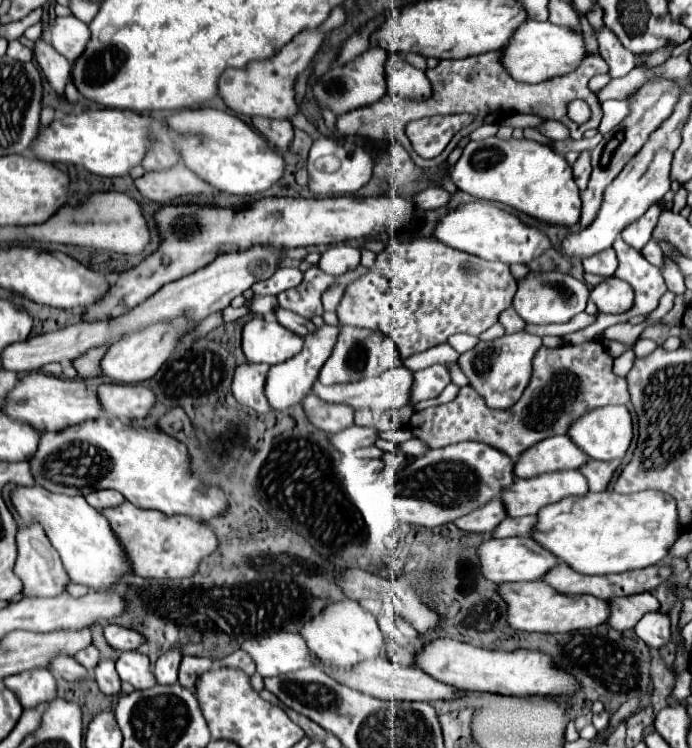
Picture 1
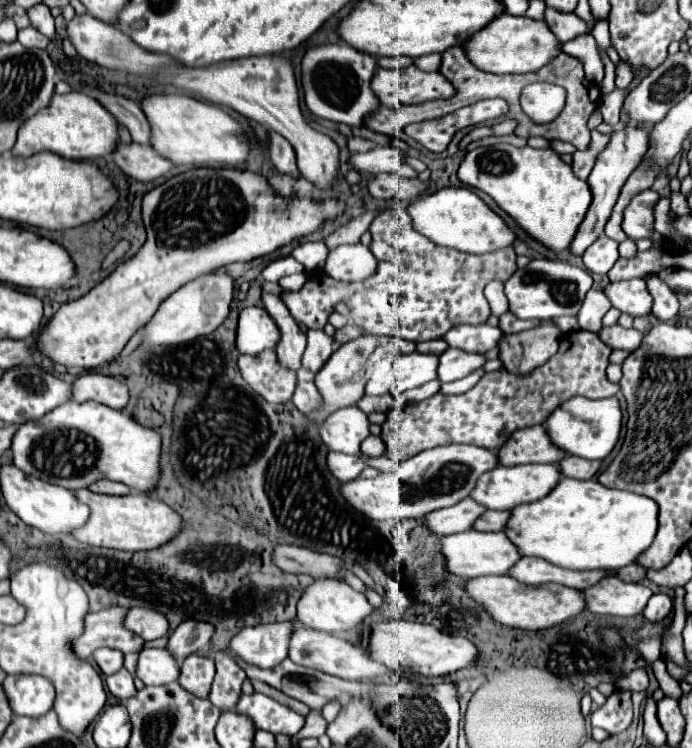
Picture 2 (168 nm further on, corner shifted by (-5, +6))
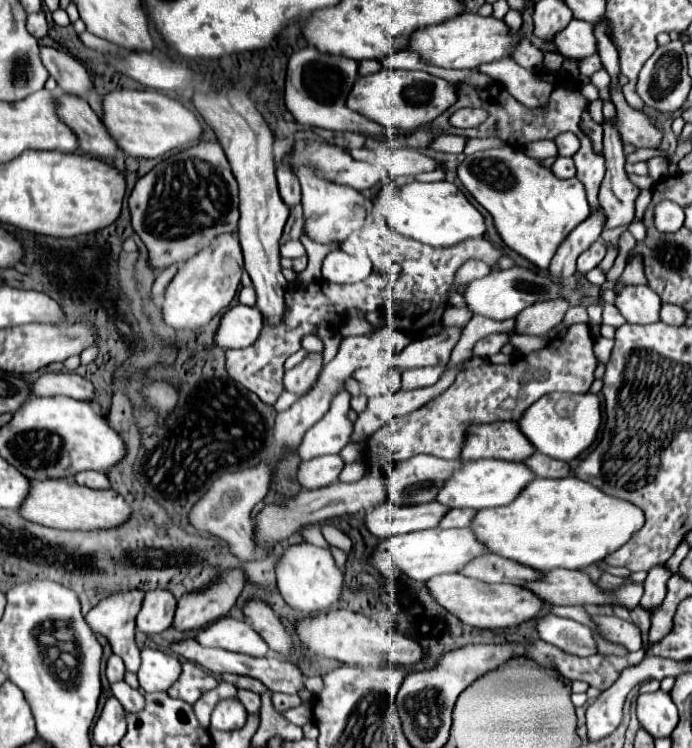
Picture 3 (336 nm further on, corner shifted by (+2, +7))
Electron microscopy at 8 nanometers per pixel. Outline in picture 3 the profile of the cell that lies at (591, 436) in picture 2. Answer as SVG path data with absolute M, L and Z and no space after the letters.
M547 394L545 398L539 398L531 408L527 408L519 420L521 432L537 448L537 452L565 462L579 458L595 442L599 426L601 400L597 394Z

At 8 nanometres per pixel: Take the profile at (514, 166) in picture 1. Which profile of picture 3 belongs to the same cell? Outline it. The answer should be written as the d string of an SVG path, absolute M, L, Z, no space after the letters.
M513 146L467 156L459 164L457 176L473 198L491 212L503 242L541 270L549 268L561 240L591 212L585 188L577 178L559 180L549 168Z

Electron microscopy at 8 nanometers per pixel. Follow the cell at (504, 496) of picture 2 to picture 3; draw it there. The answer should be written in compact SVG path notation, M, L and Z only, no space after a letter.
M463 460L463 468L457 470L445 482L445 486L437 494L437 500L445 506L451 506L451 508L473 508L473 510L507 506L535 478L537 478L537 474L533 474L533 470L529 470L529 466L525 462L505 462L505 460L473 460L473 462L467 462L467 460Z

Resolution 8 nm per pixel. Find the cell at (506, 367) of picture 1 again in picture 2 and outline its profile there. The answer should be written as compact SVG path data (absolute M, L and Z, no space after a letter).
M542 321L538 327L504 335L500 339L500 359L508 371L526 375L534 367L546 363L556 351L560 343L562 331L554 321Z

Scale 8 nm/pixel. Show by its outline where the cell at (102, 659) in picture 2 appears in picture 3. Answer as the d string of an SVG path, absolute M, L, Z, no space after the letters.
M115 654L109 656L107 660L107 668L105 668L105 674L107 674L107 680L113 684L113 682L119 682L123 680L123 674L125 674L125 666L123 666L123 660Z

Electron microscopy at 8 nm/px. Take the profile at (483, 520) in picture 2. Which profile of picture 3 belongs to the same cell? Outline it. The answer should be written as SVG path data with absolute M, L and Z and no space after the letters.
M453 508L447 512L447 516L441 520L441 528L465 528L471 524L471 518L475 516L477 510L467 510L467 508Z

